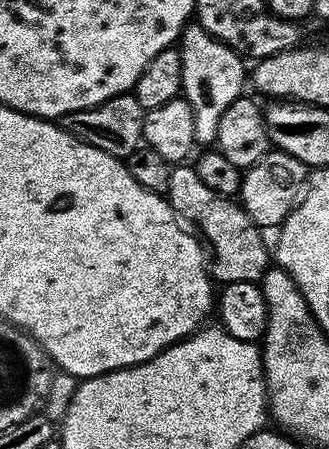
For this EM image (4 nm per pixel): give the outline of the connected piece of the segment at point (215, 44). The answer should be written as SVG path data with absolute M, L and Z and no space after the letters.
M196 21L189 22L180 34L178 50L182 57L182 95L194 109L194 137L197 144L215 144L222 113L226 113L226 109L230 109L230 105L234 105L234 101L245 94L245 60L222 41L206 33L206 29Z

